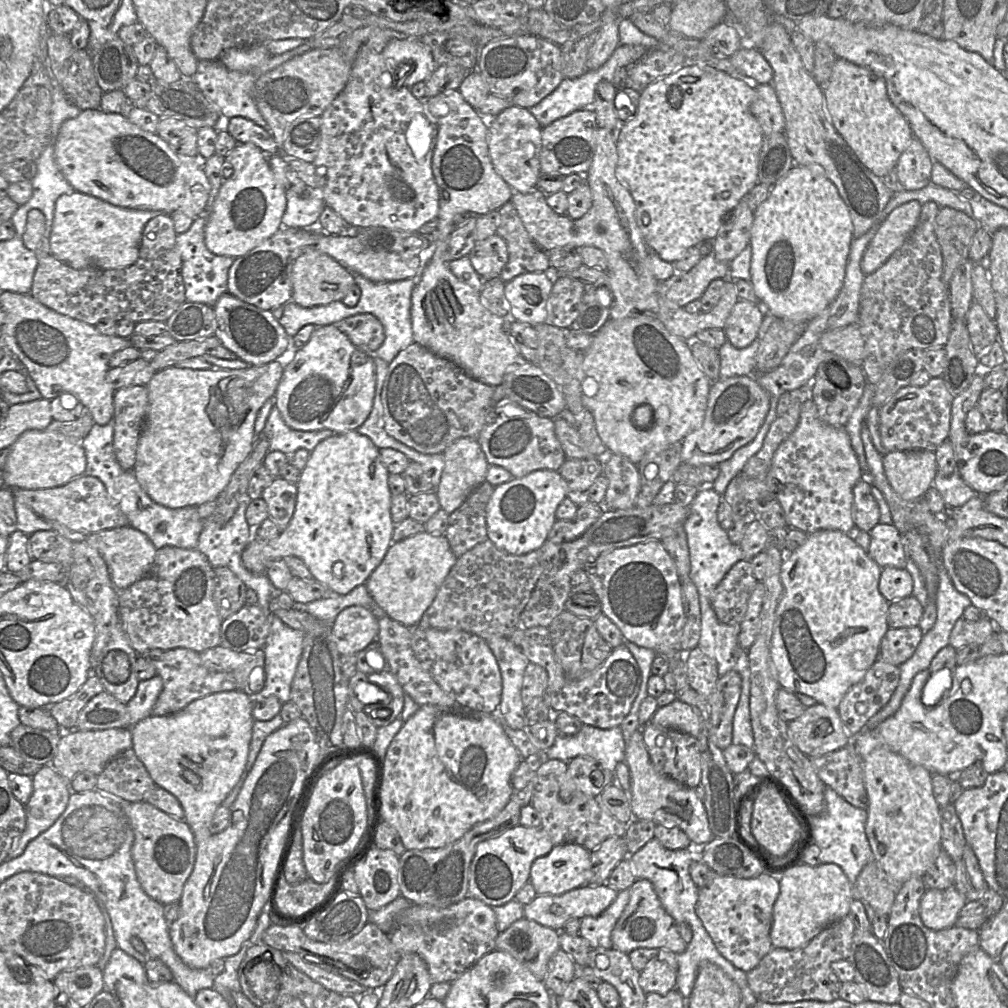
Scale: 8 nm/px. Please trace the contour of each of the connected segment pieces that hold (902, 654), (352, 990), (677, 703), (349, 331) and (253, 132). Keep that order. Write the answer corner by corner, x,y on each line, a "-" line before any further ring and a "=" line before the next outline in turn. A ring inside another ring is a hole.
918,625
889,628
881,640
878,659
899,667
914,654
922,636
=
281,952
285,959
287,959
297,970
303,972
309,978
324,986
327,990
340,994
353,995
367,992
367,988
359,983
329,972
314,963
308,962
295,952
=
679,699
659,707
650,723
679,730
697,738
702,729
702,719
699,713
691,705
=
356,314
334,325
349,338
353,345
366,353
375,352
385,339
381,322
372,314
=
230,118
226,123
226,130
238,144
253,143
267,155
281,153
271,132
247,118

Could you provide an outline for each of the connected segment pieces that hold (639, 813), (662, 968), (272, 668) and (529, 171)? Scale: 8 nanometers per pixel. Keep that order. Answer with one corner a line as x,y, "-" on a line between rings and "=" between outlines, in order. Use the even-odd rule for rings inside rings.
641,729
636,730
625,743
625,762
630,770
631,809
634,819
650,820
657,825
677,826
687,834
691,843
707,844
713,839
705,806
696,790
657,772
644,743
=
653,959
640,972
639,984
645,994
667,994
671,990
677,990
677,975
672,968
=
272,616
268,640
263,647
265,654
265,681
263,689
249,695
253,703
270,696
277,697
281,703
291,701
291,686
297,666
302,656
305,635
302,631
288,627
279,617
=
511,105
488,120
488,149
496,173
520,193
537,188
541,175
542,127
527,108

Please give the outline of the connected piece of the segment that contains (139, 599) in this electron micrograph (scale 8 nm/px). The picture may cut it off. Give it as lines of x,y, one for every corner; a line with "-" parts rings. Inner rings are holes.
165,546
156,549
150,571
129,587
119,591
119,619
130,645
140,655
151,649
192,649
203,652
220,646
222,619
219,616
213,593
216,586
214,568
197,548
183,549

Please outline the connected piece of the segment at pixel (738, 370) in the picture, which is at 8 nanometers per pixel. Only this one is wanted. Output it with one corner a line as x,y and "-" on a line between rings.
758,338
743,349
735,348
729,341
726,341
719,349
719,379
725,380
735,376
754,376
757,373
756,356
758,349

